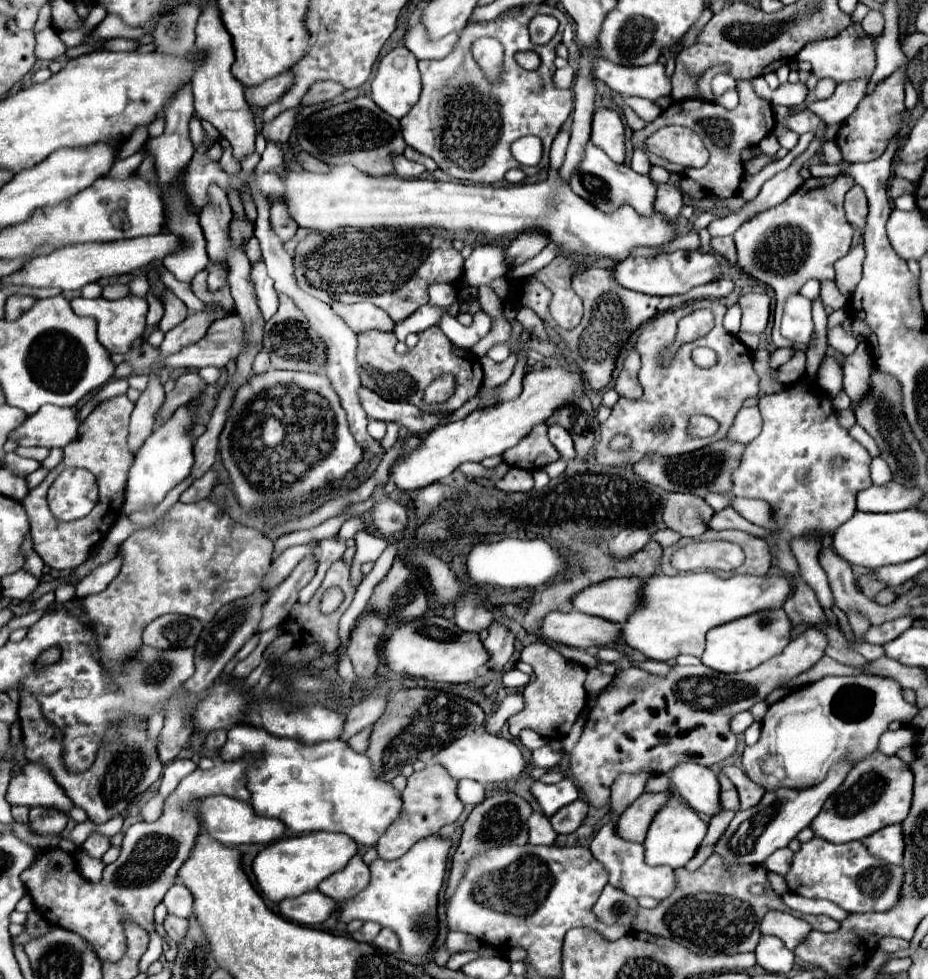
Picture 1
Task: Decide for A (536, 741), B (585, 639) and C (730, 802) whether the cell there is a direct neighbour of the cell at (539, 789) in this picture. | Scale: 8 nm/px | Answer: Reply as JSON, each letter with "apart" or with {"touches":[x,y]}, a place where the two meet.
{"A":"apart","B":"apart","C":"apart"}

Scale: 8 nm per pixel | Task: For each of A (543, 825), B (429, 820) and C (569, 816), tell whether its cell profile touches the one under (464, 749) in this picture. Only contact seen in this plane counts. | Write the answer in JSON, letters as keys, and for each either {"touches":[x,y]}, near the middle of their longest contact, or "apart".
{"A":"apart","B":{"touches":[445,770]},"C":"apart"}

